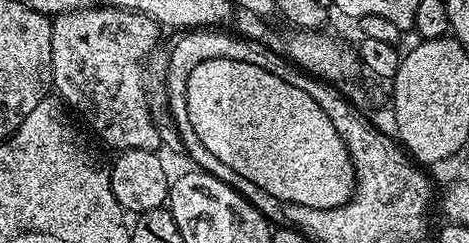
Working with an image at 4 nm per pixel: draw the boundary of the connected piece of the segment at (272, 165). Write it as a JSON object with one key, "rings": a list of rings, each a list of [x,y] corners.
{"rings":[[[209,60],[196,64],[195,72],[191,74],[189,98],[188,123],[198,140],[210,152],[219,155],[222,164],[229,165],[234,172],[253,181],[265,193],[281,203],[298,203],[300,200],[310,200],[311,187],[315,187],[313,204],[317,209],[350,204],[355,193],[356,177],[347,142],[341,133],[331,130],[329,117],[325,117],[321,105],[317,105],[317,101],[313,101],[302,89],[285,85],[281,78],[265,73],[265,69],[257,69],[242,61]]]}

